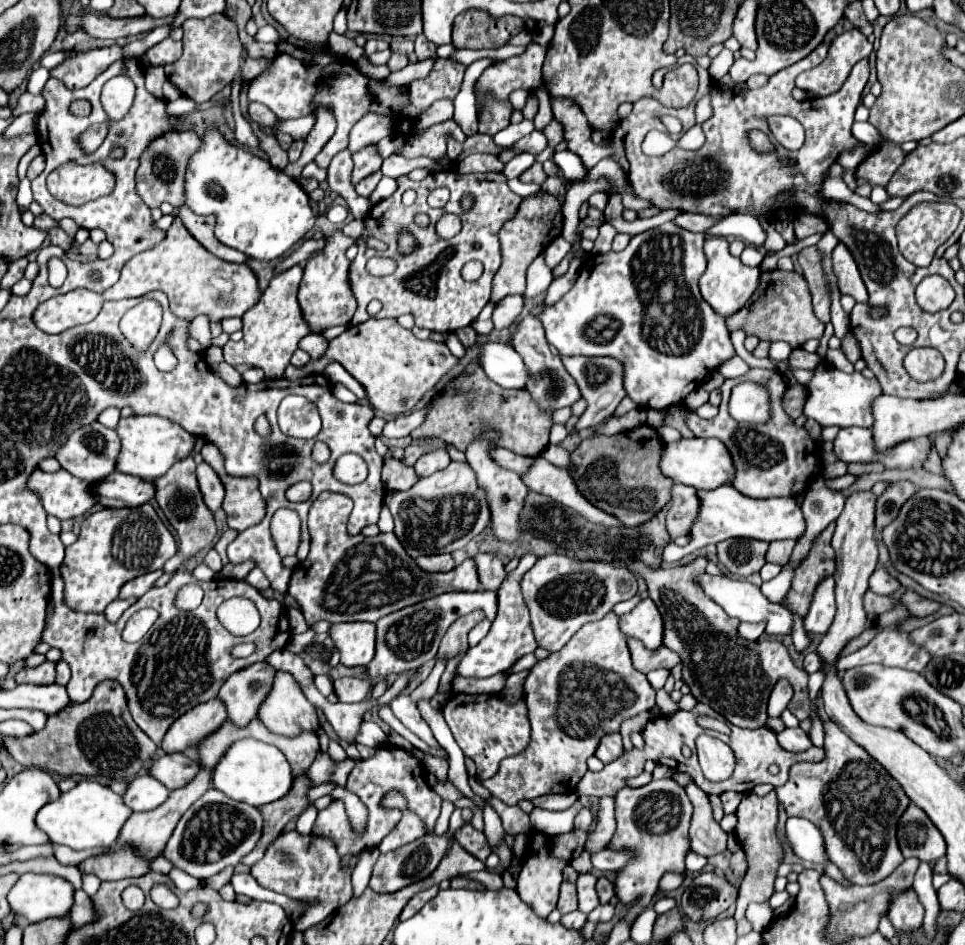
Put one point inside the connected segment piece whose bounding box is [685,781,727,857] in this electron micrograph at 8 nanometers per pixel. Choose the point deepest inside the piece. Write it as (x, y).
(707, 837)

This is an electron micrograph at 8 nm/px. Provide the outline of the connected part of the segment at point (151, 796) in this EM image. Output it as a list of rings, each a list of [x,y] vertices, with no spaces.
[[[139,775],[129,783],[129,789],[123,799],[133,811],[151,811],[157,805],[163,805],[169,793],[171,791],[165,789],[165,785],[159,785],[155,777]]]

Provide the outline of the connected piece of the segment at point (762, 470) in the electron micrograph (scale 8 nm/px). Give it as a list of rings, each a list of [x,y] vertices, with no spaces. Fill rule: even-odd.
[[[749,369],[745,375],[737,379],[725,379],[721,385],[721,411],[715,419],[701,419],[695,411],[685,417],[689,429],[695,433],[695,437],[717,437],[723,441],[733,455],[735,467],[737,467],[737,477],[733,481],[733,487],[749,497],[755,499],[769,499],[769,497],[797,497],[801,495],[809,481],[821,471],[821,461],[819,461],[819,445],[811,439],[805,427],[797,427],[793,417],[789,417],[783,409],[783,395],[787,391],[787,385],[781,377],[779,371],[771,369]],[[739,381],[755,381],[761,383],[769,389],[771,393],[771,407],[773,407],[773,417],[767,425],[747,425],[747,423],[735,423],[729,413],[727,413],[727,401],[731,395],[733,385]]]

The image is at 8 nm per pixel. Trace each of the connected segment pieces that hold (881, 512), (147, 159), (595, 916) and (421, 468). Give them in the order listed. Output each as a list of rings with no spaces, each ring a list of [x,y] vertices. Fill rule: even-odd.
[[[899,481],[893,483],[879,499],[877,499],[877,517],[875,517],[875,527],[877,533],[883,531],[885,525],[895,521],[897,513],[901,511],[901,505],[915,493],[915,485],[911,481]]]
[[[173,131],[165,137],[153,141],[151,147],[141,155],[141,165],[137,169],[137,195],[145,201],[147,207],[159,207],[163,201],[177,205],[185,205],[185,169],[189,165],[191,147],[199,147],[201,139],[193,131]]]
[[[605,903],[605,905],[595,907],[595,909],[589,913],[587,921],[593,921],[593,923],[599,923],[599,921],[609,921],[609,919],[613,917],[613,913],[615,913],[615,907],[613,907],[611,903]]]
[[[433,451],[433,453],[427,453],[425,457],[419,457],[419,459],[417,459],[415,471],[417,471],[421,477],[429,477],[429,475],[433,475],[435,471],[445,469],[449,463],[451,463],[451,459],[449,459],[447,453]]]

